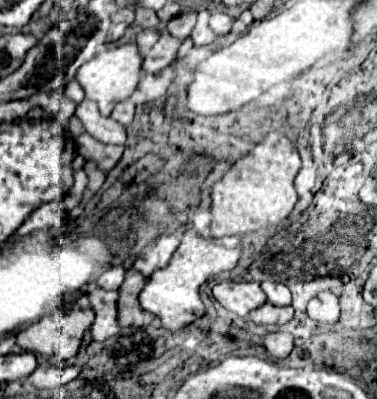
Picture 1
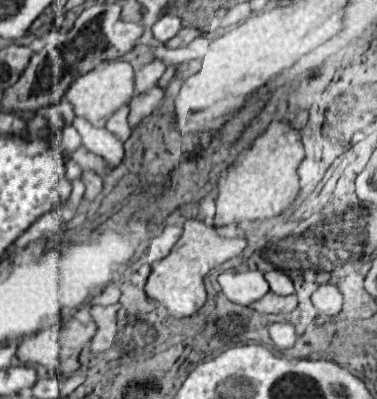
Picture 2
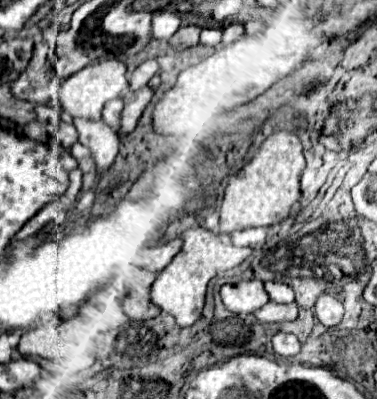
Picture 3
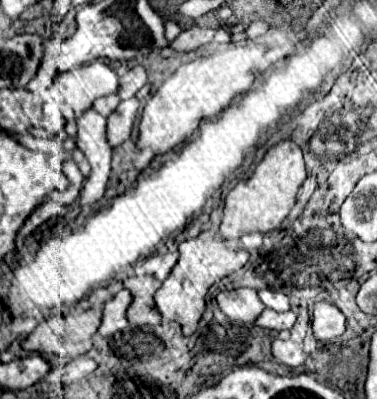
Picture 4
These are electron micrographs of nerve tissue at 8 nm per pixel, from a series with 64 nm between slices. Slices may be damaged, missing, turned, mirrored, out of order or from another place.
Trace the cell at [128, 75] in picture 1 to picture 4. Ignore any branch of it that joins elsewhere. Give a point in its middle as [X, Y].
[74, 92]

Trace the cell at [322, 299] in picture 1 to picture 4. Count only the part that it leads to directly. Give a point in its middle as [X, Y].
[329, 323]

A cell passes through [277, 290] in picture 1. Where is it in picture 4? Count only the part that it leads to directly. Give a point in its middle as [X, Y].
[273, 300]

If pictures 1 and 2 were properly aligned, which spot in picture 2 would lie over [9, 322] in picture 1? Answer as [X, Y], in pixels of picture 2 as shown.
[7, 334]

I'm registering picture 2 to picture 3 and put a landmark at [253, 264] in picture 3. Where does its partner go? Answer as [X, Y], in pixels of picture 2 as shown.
[252, 257]

